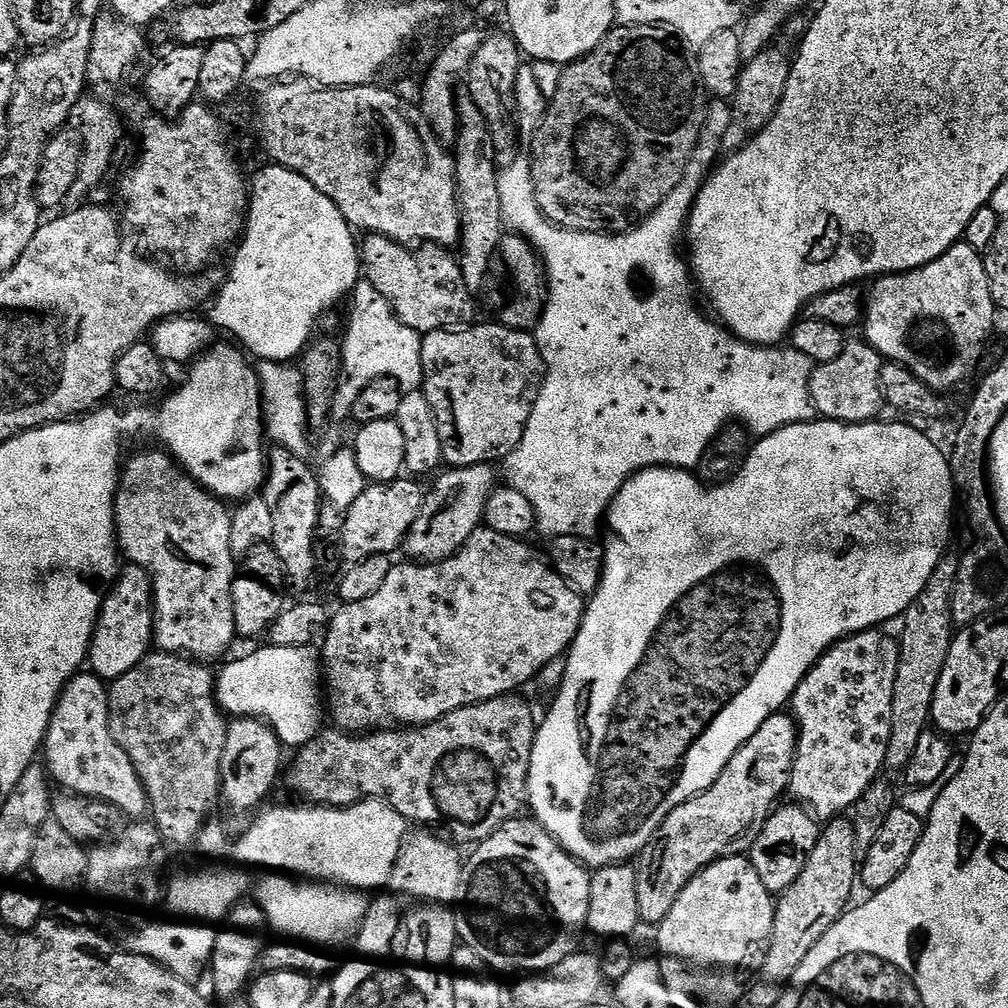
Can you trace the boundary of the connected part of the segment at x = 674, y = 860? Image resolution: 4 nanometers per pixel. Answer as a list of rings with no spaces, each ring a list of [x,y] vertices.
[[[787,711],[766,718],[734,758],[726,762],[726,770],[718,774],[714,786],[666,814],[647,849],[644,872],[642,868],[642,874],[636,877],[638,914],[645,925],[659,926],[674,902],[678,902],[678,894],[706,866],[728,856],[751,853],[752,844],[781,799],[779,796],[789,791],[797,735],[795,719]]]

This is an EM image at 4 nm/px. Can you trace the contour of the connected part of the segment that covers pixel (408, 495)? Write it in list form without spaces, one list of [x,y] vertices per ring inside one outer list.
[[[412,478],[391,480],[389,484],[372,482],[365,486],[358,498],[354,498],[354,506],[344,513],[344,529],[340,535],[340,548],[349,565],[360,564],[371,556],[388,556],[403,545],[426,495],[425,489],[415,483],[419,484]]]

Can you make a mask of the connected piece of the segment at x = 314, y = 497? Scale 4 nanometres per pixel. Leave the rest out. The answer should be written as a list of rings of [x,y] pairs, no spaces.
[[[276,446],[267,453],[266,475],[262,495],[266,506],[274,514],[274,534],[270,541],[272,548],[282,558],[287,583],[304,588],[316,572],[316,527],[320,521],[320,477],[302,456],[295,456],[290,450]]]

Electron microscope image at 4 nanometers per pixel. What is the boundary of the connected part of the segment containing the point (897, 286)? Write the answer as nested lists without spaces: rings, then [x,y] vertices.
[[[958,242],[950,246],[946,254],[934,258],[934,262],[909,272],[881,276],[872,286],[866,292],[866,307],[862,312],[862,336],[870,347],[881,353],[885,361],[908,368],[927,388],[941,394],[948,394],[951,388],[971,378],[972,371],[984,356],[984,347],[996,328],[998,317],[981,253],[975,252],[966,243]]]

